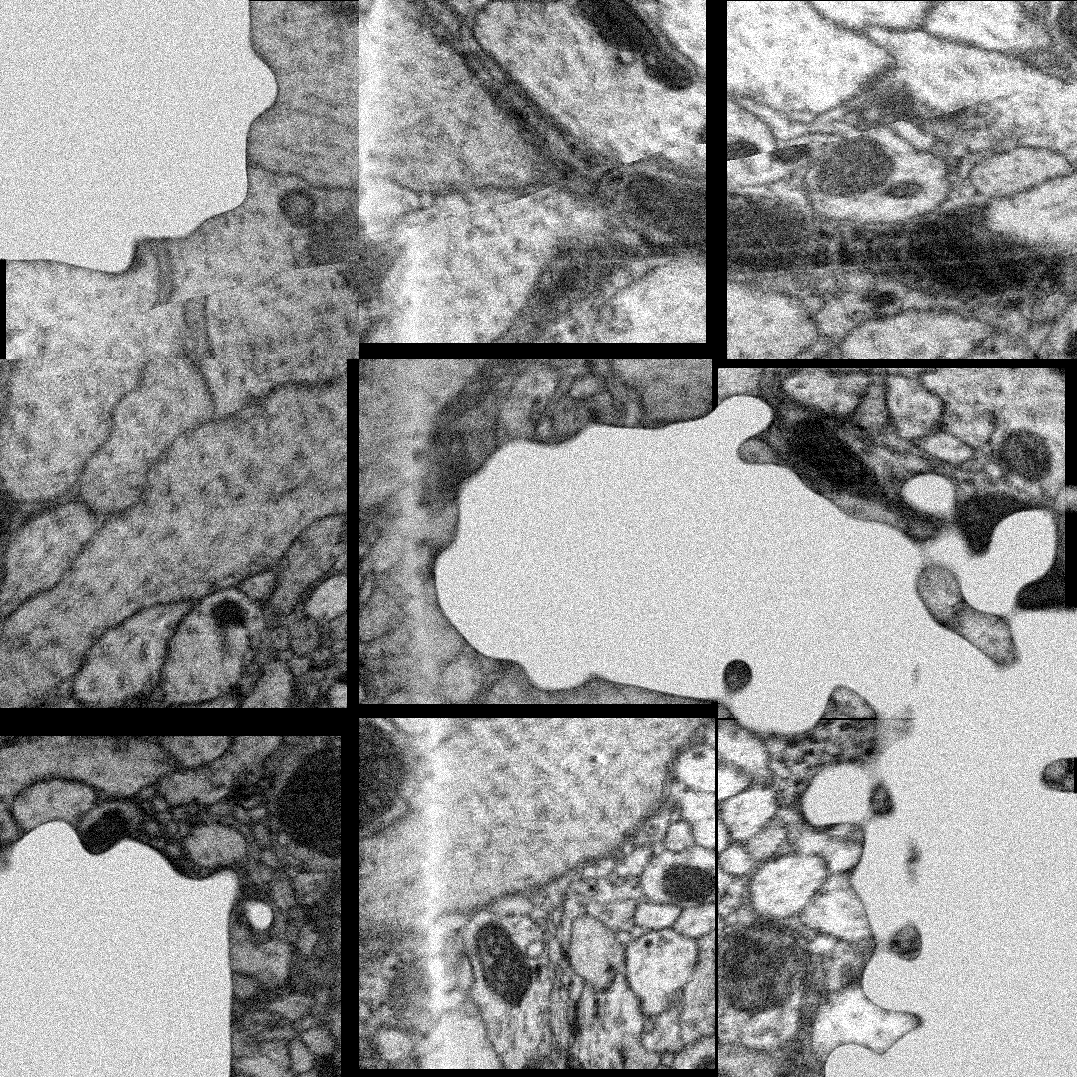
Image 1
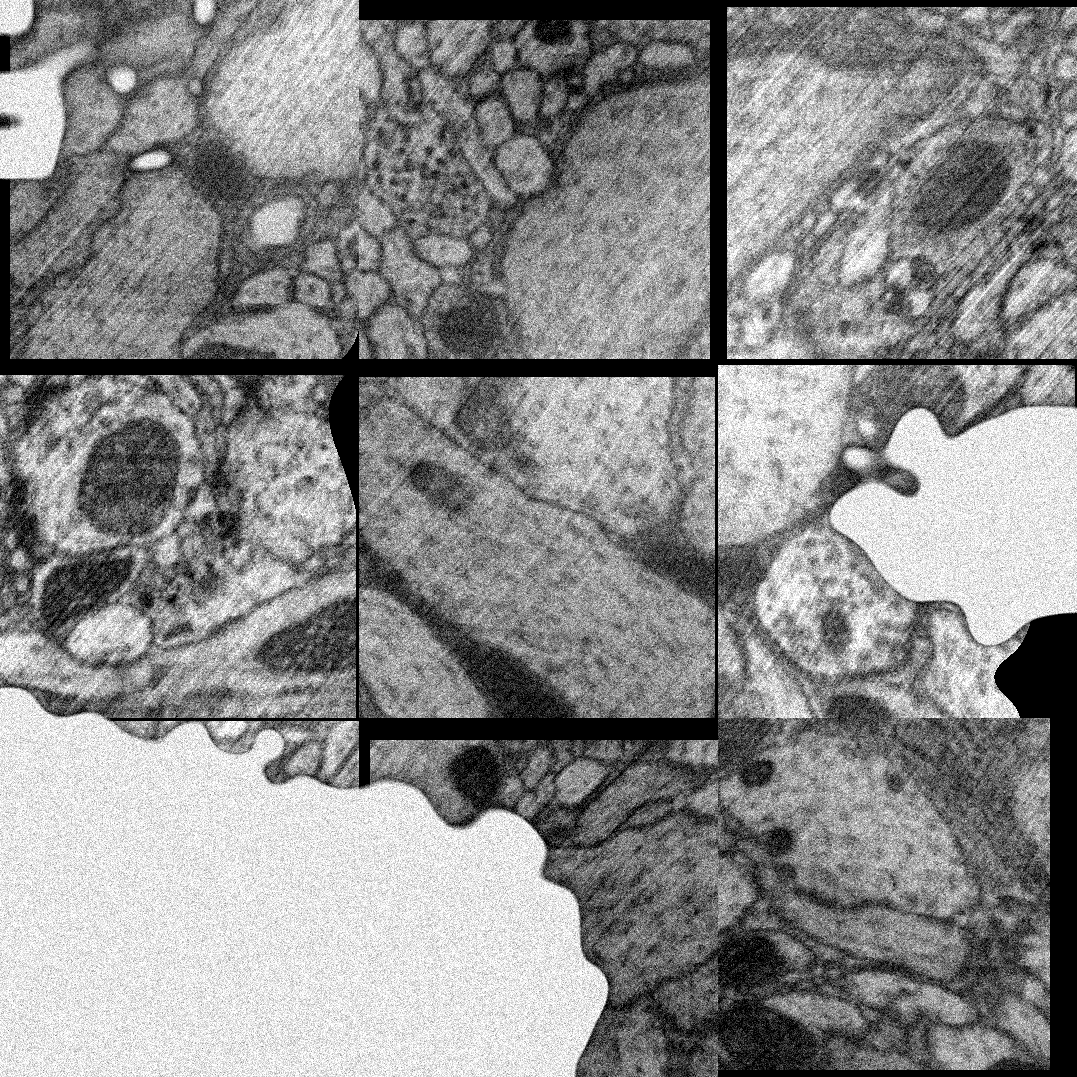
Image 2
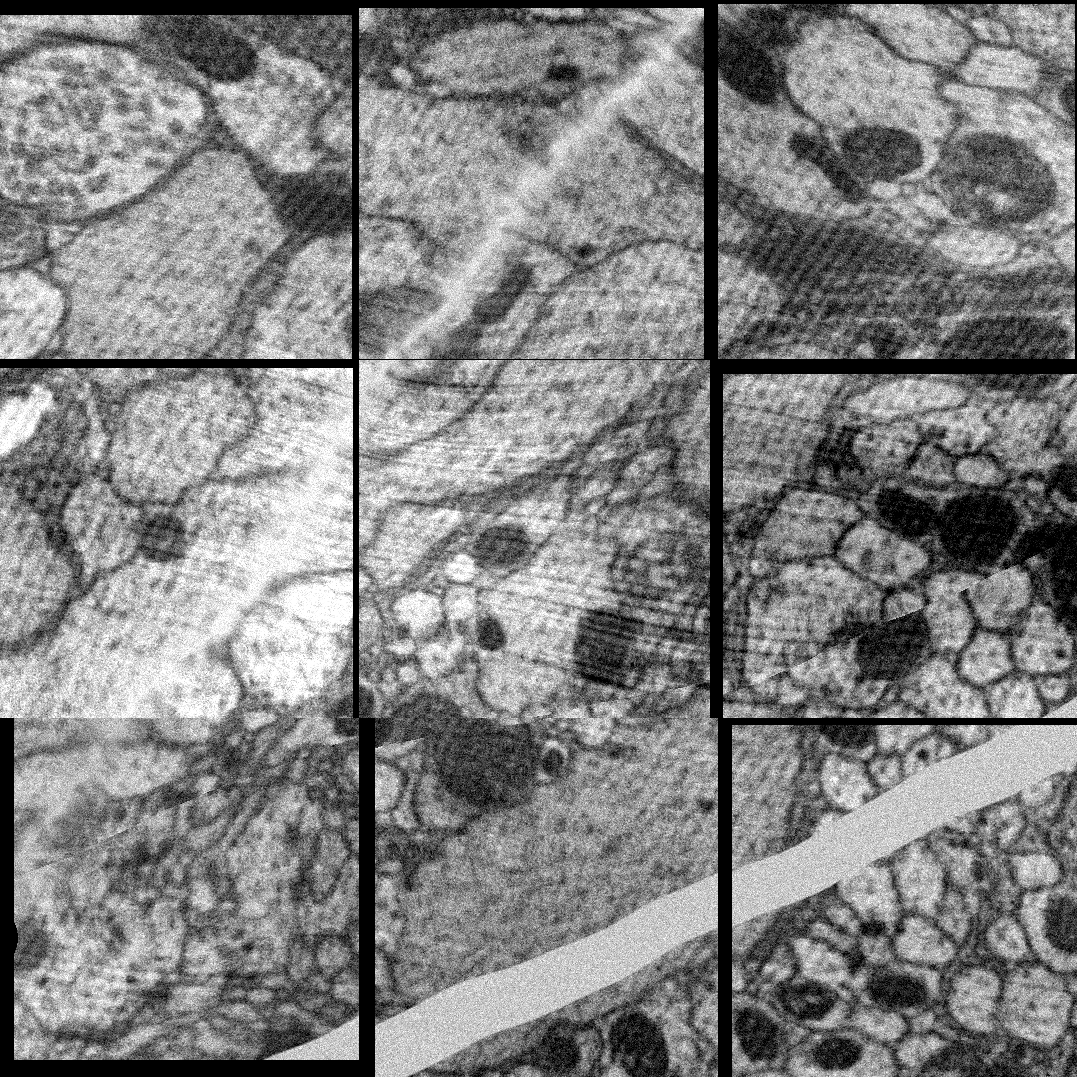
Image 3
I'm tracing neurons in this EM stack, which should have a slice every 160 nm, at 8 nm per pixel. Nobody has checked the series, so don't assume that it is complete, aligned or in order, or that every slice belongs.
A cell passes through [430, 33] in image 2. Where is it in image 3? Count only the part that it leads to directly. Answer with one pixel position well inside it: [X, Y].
[975, 999]

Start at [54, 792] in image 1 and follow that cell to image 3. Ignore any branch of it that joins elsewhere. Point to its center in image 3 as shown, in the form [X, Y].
[122, 772]

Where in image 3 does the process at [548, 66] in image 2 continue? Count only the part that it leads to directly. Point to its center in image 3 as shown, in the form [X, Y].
[910, 988]

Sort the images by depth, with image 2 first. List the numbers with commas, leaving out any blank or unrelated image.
2, 1, 3

